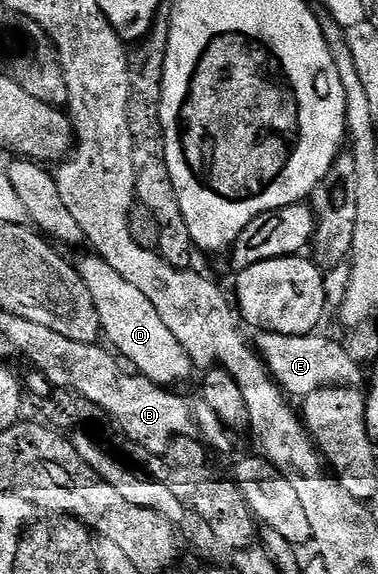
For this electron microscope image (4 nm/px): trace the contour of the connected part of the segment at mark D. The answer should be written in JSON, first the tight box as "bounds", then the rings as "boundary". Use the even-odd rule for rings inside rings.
{"bounds":[75,252,191,388],"boundary":[[[89,252],[86,258],[76,259],[75,265],[83,284],[87,284],[87,292],[91,292],[91,300],[95,300],[95,312],[99,312],[104,337],[109,337],[108,345],[117,354],[127,356],[142,378],[150,378],[158,386],[173,388],[176,382],[183,381],[191,371],[189,357],[175,336],[171,336],[167,324],[159,320],[155,304],[151,304],[135,284],[127,284],[127,280],[123,280],[123,276],[96,253]]]}

